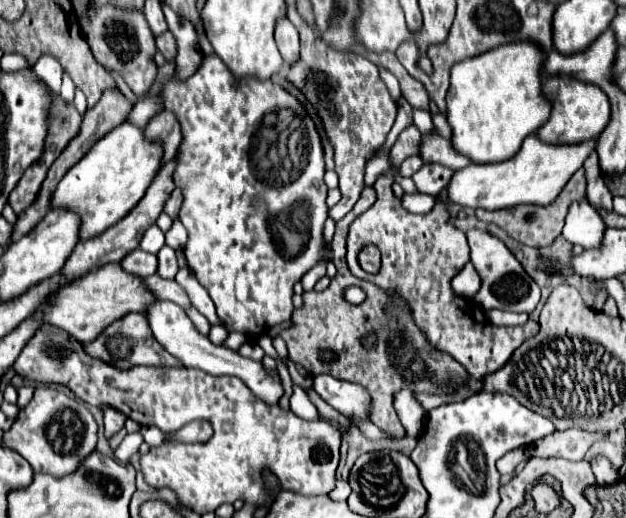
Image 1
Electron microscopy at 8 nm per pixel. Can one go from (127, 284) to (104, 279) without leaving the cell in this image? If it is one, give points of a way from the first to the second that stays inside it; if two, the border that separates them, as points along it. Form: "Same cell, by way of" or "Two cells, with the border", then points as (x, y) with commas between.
Same cell, by way of (116, 277)

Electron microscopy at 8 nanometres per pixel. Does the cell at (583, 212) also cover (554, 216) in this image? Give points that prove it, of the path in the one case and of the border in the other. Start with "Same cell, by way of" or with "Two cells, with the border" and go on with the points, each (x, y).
Two cells, with the border (561, 235), (561, 233), (563, 232), (563, 227), (565, 226), (565, 219), (570, 204), (572, 204), (572, 202), (586, 200)

